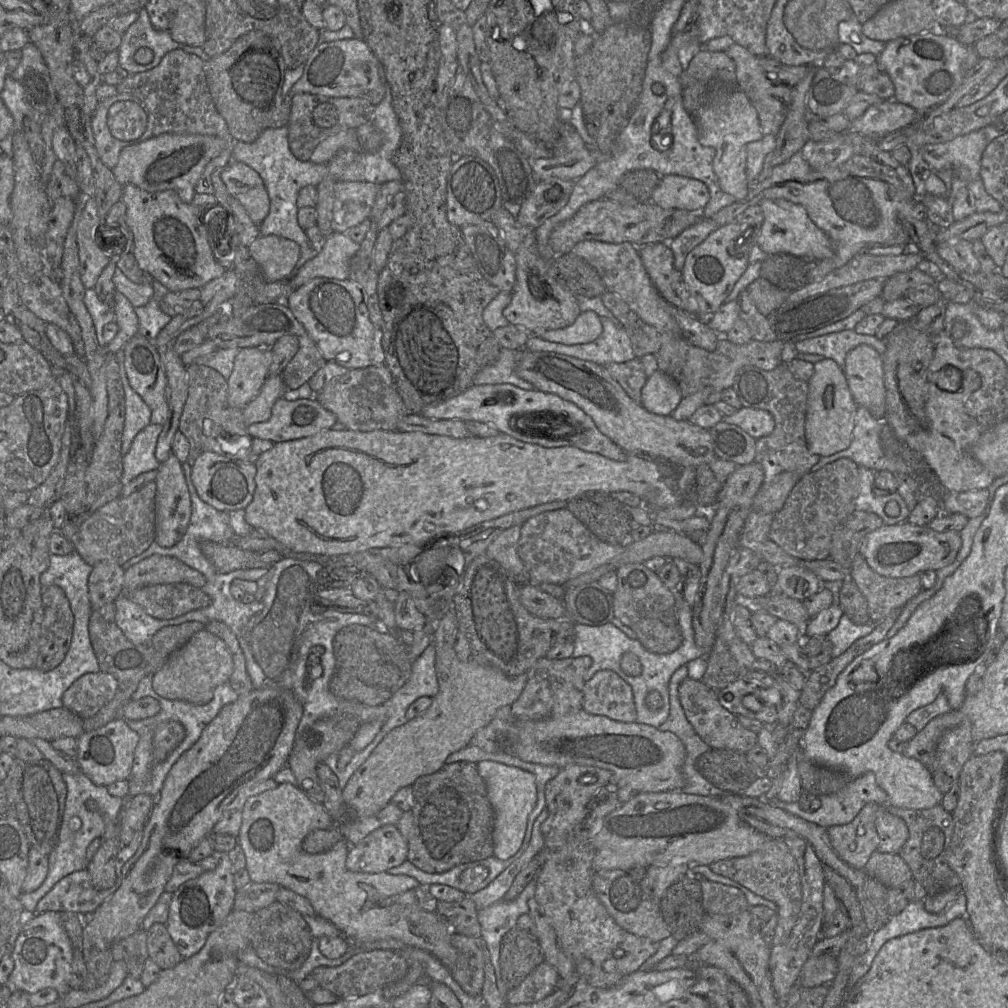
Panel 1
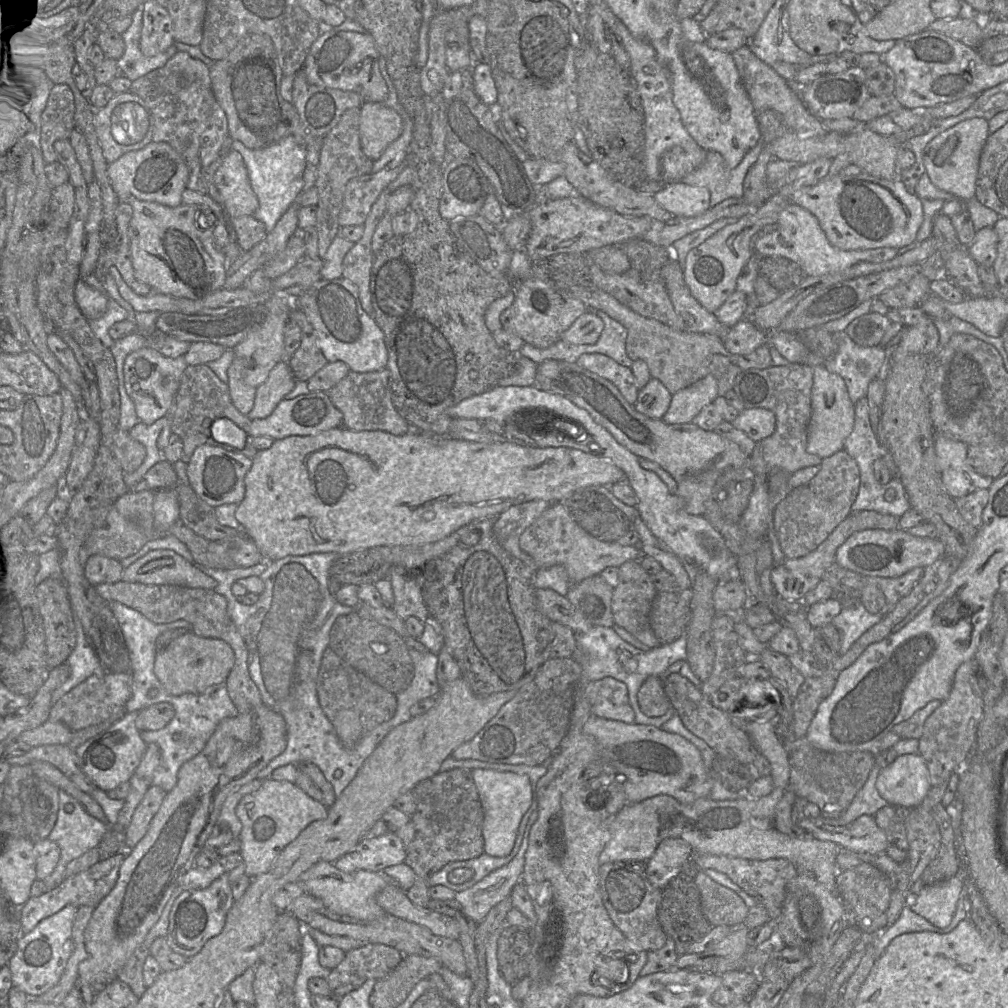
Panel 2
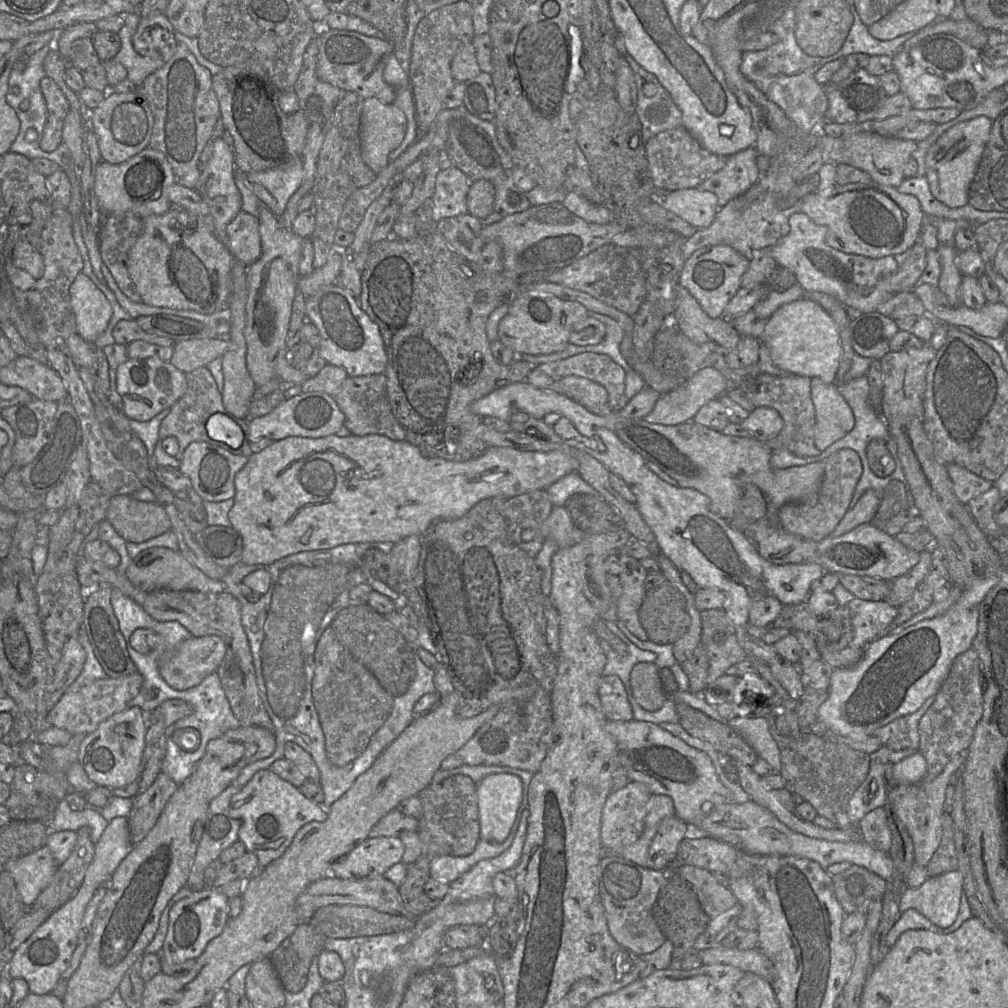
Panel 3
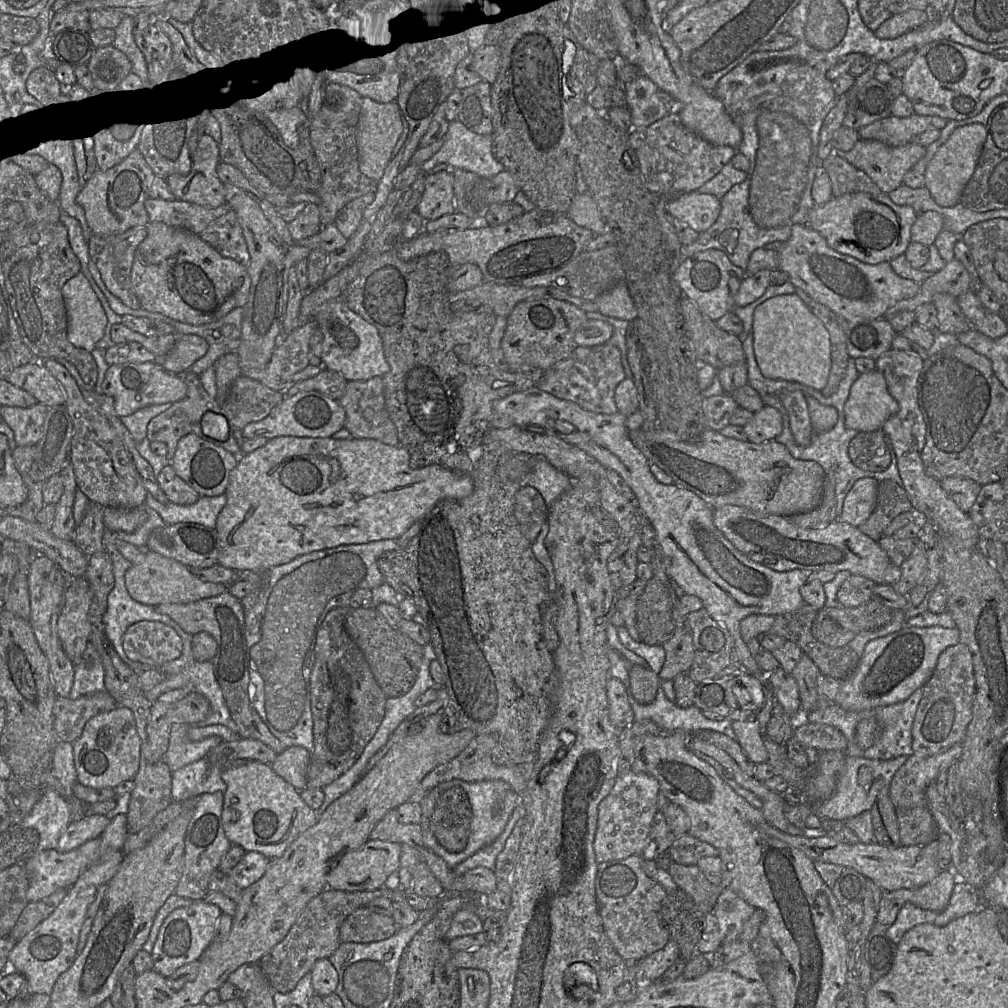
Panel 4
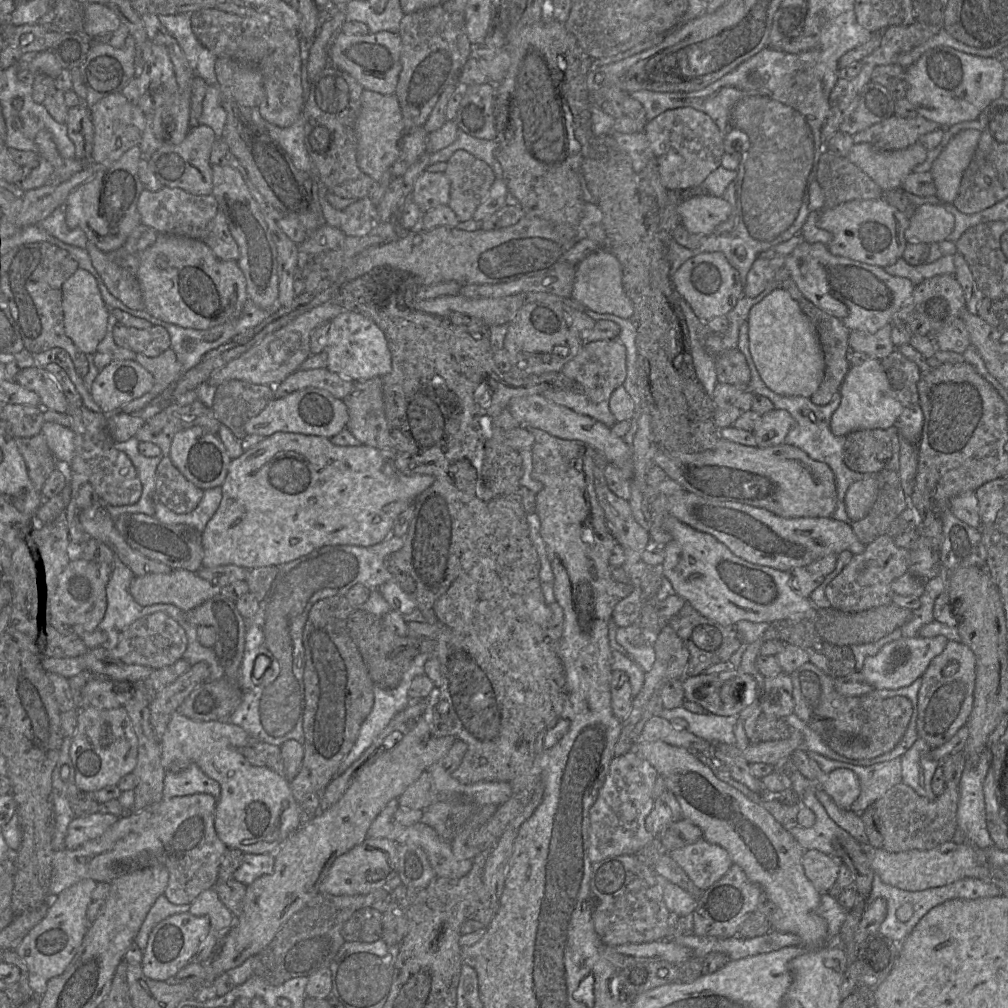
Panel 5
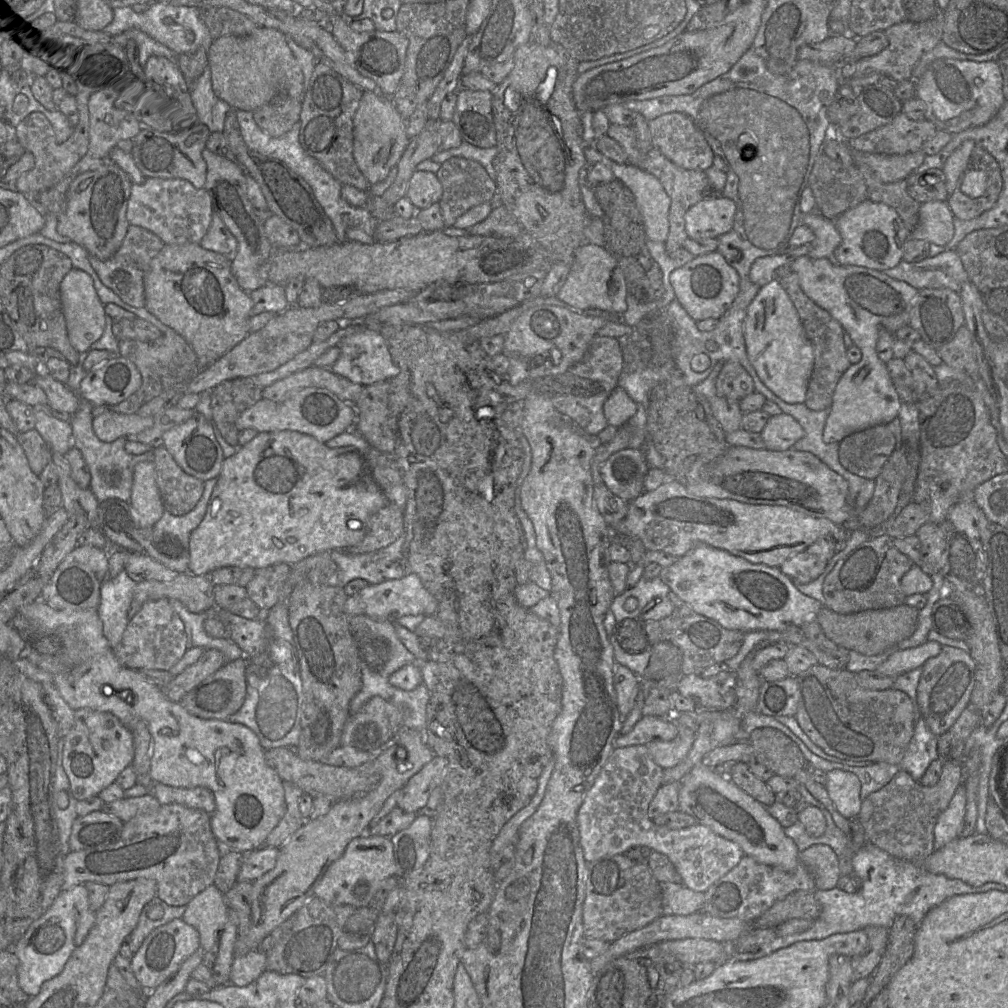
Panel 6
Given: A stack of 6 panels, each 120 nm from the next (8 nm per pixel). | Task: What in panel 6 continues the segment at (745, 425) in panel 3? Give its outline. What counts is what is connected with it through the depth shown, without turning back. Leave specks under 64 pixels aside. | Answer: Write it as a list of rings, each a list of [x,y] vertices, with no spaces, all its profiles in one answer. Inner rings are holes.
[[[783,412],[770,416],[760,434],[766,449],[785,451],[803,437],[804,430],[796,419]]]

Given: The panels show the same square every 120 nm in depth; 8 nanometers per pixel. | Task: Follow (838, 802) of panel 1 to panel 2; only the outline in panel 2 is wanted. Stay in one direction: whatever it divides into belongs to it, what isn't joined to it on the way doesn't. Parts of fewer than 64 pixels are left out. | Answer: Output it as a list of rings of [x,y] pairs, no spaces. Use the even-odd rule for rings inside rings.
[[[875,764],[867,782],[841,816],[837,818],[824,818],[820,816],[819,818],[814,819],[814,823],[818,827],[823,826],[824,824],[844,826],[852,823],[863,815],[874,816],[881,808],[888,806],[889,803],[881,797],[876,787],[880,772],[880,766]]]

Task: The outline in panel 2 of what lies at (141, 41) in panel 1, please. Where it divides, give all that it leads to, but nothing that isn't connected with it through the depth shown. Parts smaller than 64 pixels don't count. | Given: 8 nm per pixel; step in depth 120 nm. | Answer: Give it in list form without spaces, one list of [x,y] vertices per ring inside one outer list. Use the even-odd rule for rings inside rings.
[[[142,7],[136,9],[129,27],[121,34],[124,41],[123,54],[116,60],[117,66],[124,76],[134,81],[152,70],[163,67],[166,62],[178,51],[172,45],[166,51],[156,56],[145,56],[139,47],[142,30]]]

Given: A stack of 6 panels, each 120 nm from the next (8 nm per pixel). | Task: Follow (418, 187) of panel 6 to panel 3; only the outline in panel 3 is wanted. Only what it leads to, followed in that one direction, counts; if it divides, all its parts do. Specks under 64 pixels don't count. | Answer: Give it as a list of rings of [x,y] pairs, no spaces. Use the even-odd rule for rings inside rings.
[[[453,165],[441,169],[431,197],[434,222],[468,213],[467,194],[471,183],[466,174]]]

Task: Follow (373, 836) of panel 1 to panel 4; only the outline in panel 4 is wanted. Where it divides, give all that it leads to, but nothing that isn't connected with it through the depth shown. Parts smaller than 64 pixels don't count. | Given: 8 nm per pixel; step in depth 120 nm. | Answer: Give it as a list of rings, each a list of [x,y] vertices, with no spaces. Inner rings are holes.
[[[369,839],[358,849],[343,854],[327,873],[327,888],[346,892],[380,889],[386,879],[399,870],[401,844],[380,839]]]

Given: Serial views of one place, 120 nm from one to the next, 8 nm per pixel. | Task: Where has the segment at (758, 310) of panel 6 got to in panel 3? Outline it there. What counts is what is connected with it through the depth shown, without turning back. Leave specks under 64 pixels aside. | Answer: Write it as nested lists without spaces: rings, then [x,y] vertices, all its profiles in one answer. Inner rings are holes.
[[[806,295],[778,308],[768,318],[761,340],[778,368],[811,379],[818,377],[827,384],[836,382],[842,351],[838,329],[832,317]]]

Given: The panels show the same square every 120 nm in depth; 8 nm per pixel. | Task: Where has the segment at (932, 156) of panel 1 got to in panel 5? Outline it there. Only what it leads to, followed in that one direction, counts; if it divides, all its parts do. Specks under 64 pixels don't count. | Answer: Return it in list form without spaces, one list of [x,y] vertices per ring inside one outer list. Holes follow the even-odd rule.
[[[976,129],[959,132],[934,161],[930,172],[936,186],[936,196],[941,203],[953,204],[963,173],[975,154],[981,134]]]

